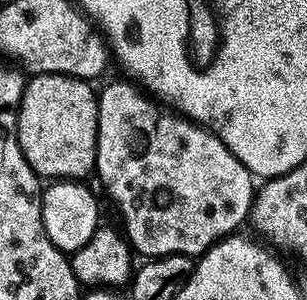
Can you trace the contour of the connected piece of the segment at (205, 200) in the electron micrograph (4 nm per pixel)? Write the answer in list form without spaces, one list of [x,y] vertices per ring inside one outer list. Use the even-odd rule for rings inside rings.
[[[121,80],[104,86],[98,93],[98,146],[94,164],[96,177],[102,180],[107,195],[114,200],[122,216],[121,228],[125,239],[135,254],[143,253],[146,259],[171,257],[174,253],[197,258],[223,237],[241,230],[238,228],[242,221],[244,225],[250,216],[256,178],[206,126],[177,112],[167,111],[133,80]]]

